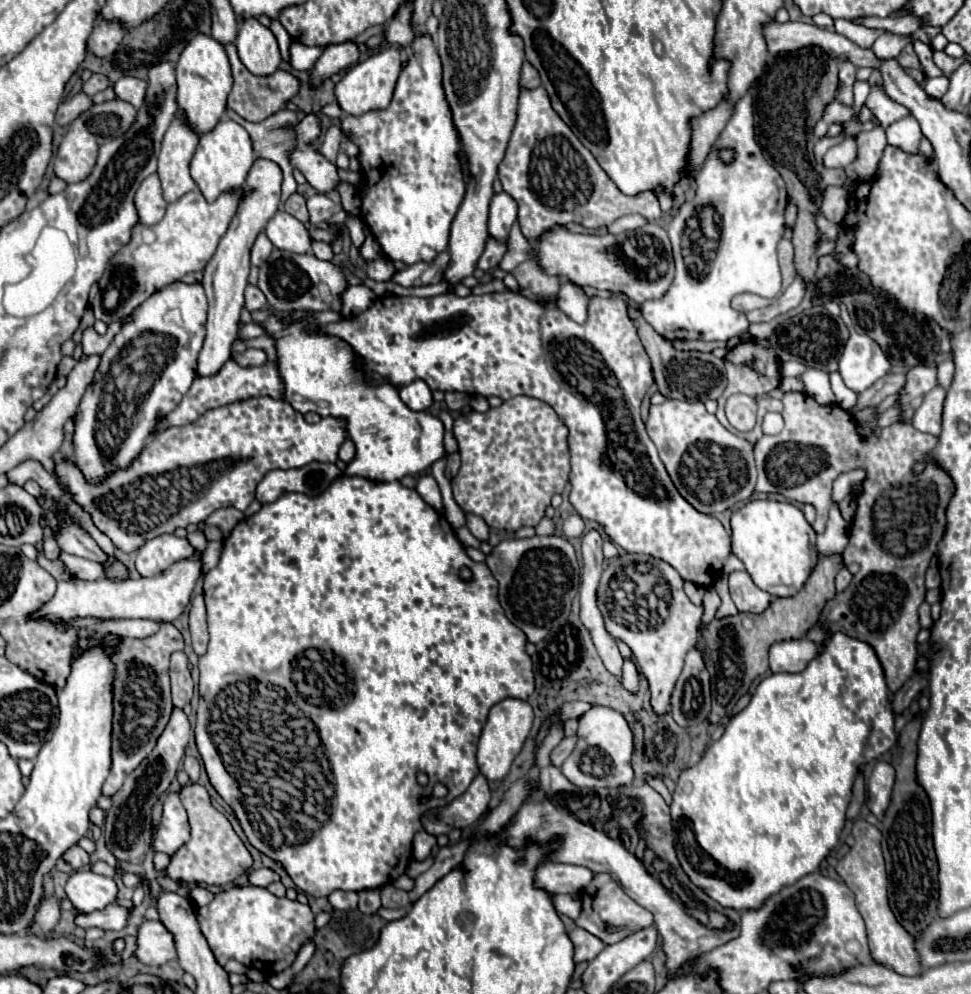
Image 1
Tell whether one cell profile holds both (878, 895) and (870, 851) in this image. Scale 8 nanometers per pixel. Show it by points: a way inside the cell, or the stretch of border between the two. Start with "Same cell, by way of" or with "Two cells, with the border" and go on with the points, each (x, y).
Same cell, by way of (869, 886)

